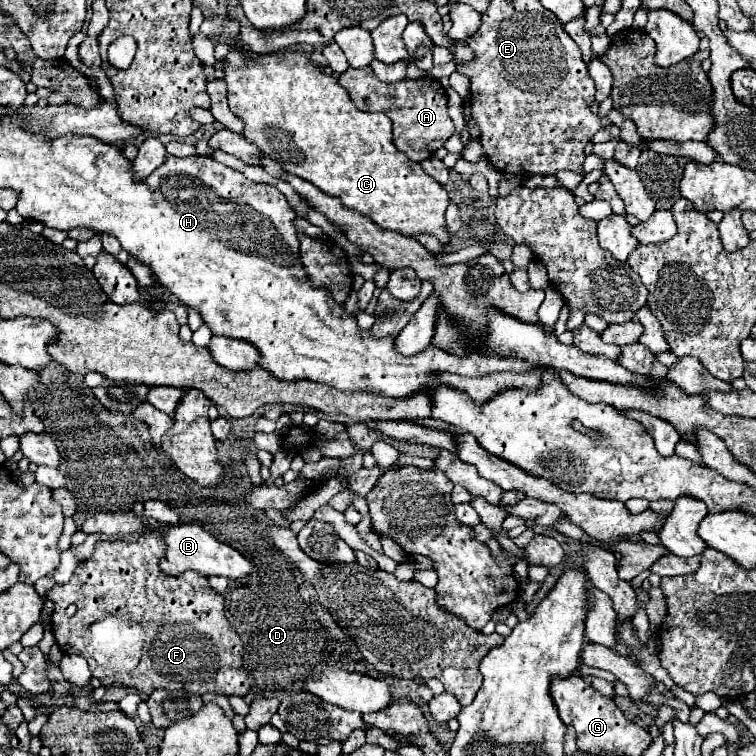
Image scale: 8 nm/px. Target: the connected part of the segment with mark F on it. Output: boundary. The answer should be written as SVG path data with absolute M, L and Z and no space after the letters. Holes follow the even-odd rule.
M147 530L133 542L125 542L123 538L97 542L91 558L79 562L71 580L67 584L55 584L47 592L47 598L55 602L51 628L61 652L81 654L89 662L91 674L103 686L123 684L133 686L143 694L165 688L171 692L185 690L197 694L215 692L245 696L249 692L249 680L243 672L243 644L225 616L223 596L217 594L201 574L183 572L179 576L169 576L161 572L159 560L163 558L163 552L165 540L159 530ZM69 604L77 606L73 616L65 614Z

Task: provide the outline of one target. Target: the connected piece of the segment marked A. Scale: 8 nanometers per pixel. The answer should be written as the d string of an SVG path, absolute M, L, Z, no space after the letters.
M349 68L339 76L339 84L349 92L355 106L363 112L383 112L393 122L393 142L395 146L405 152L413 162L423 162L431 158L455 132L453 120L447 114L447 94L443 86L431 78L419 80L401 80L395 84L381 82L375 72L367 68Z

